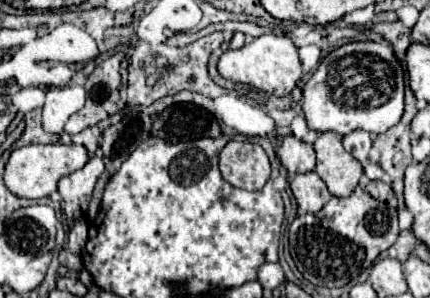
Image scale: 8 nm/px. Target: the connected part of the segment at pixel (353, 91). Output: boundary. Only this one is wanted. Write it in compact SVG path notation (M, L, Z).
M349 42L325 56L305 82L303 114L309 128L315 132L331 130L345 136L353 130L367 130L371 134L381 134L403 116L403 88L403 66L389 42Z

